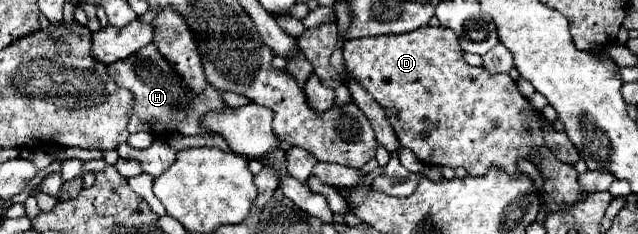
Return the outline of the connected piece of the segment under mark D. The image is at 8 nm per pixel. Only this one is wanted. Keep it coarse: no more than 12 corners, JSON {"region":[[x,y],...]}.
{"region":[[444,27],[350,39],[346,69],[426,165],[514,173],[584,197],[506,73]]}

